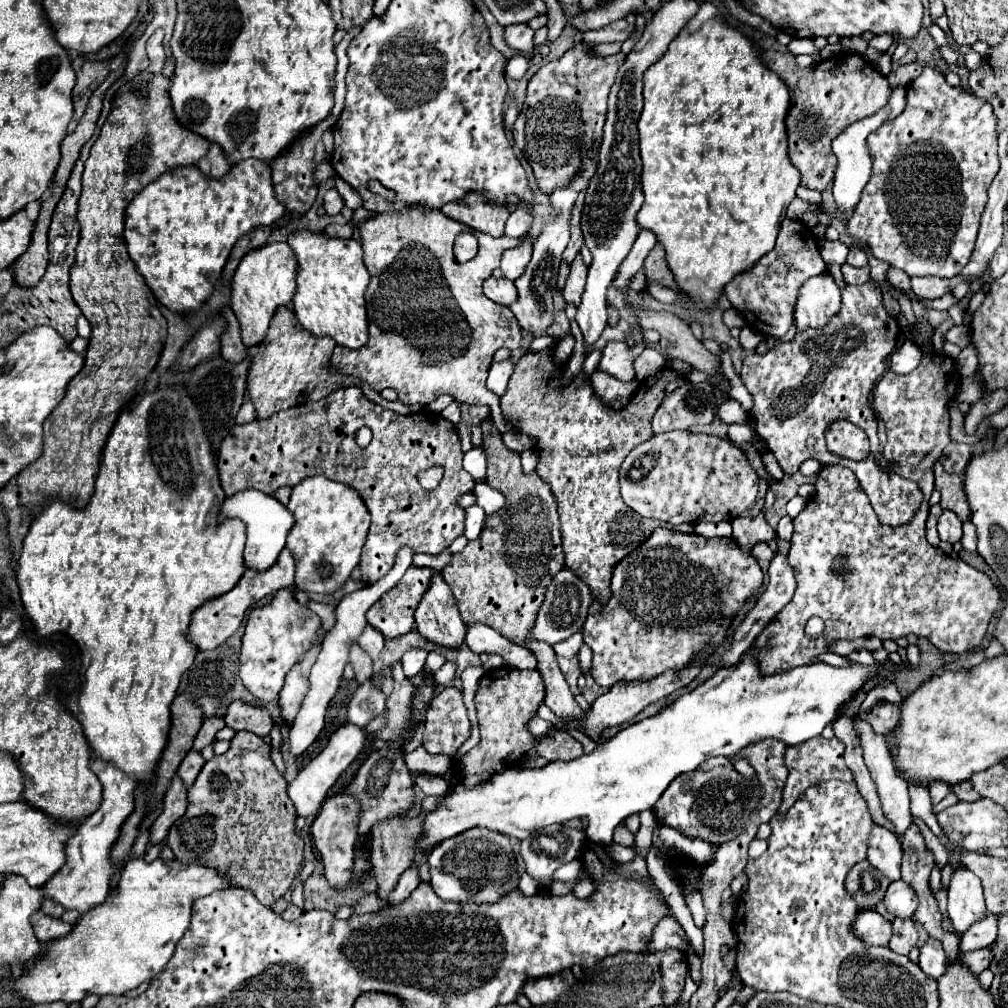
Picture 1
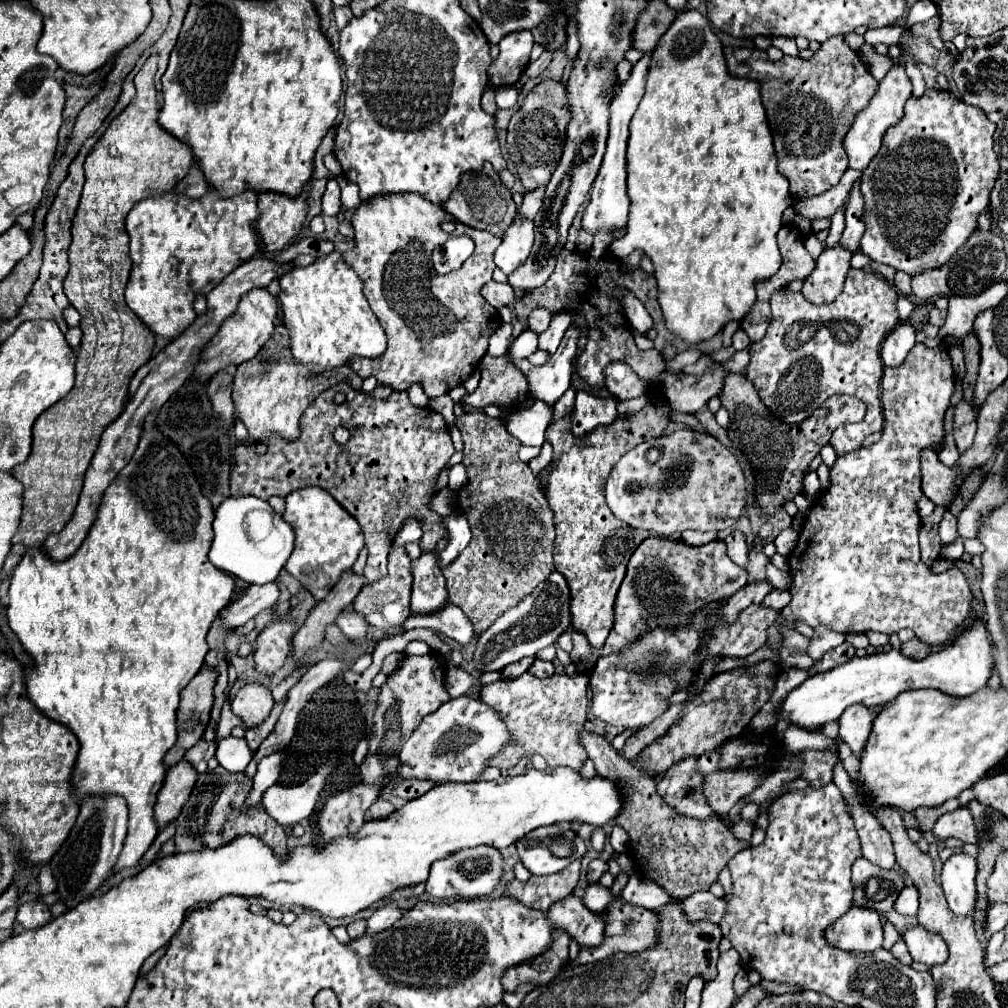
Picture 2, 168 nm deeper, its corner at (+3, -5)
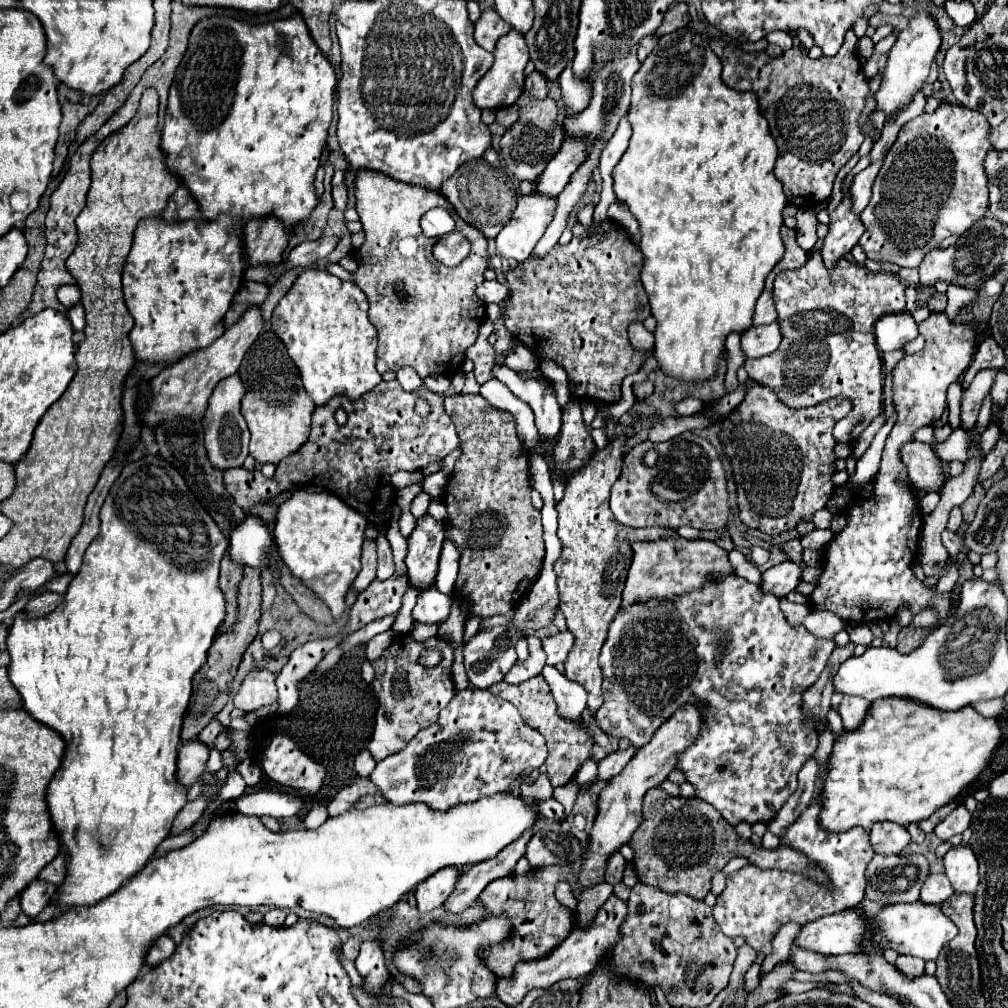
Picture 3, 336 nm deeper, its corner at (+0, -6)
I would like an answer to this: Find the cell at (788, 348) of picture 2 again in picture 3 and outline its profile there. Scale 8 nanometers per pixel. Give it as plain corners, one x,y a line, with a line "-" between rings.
814,247
808,253
808,261
800,269
778,273
774,281
774,301
782,327
782,343
776,353
746,361
744,369
748,371
748,377
760,385
770,387
780,397
780,401
792,409
812,407
838,395
848,397
854,407
854,417
850,417
850,421
840,421
840,427
836,427
836,441
856,441
858,435
872,423
872,419
878,417
882,407
882,359
876,349
874,321
882,315
904,311
904,289
906,285
898,275
872,273
848,257
842,257
834,269
826,269
820,249

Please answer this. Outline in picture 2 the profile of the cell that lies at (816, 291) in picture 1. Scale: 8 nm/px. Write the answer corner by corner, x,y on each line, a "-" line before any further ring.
825,248
817,258
813,276
803,282
801,294
805,296
805,300
815,306
835,302
835,298
843,290
845,276
849,272
849,260
851,256
843,248

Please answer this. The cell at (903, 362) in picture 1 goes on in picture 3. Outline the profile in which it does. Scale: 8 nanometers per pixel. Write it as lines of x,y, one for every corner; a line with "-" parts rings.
902,311
880,317
874,325
874,333
876,333
876,345
882,353
902,351
906,343
918,337
918,325
910,313

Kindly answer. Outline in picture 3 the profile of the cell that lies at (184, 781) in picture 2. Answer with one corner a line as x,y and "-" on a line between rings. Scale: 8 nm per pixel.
192,739
180,745
178,751
178,781
184,787
190,787
198,777
204,775
206,771
206,761
208,761
210,749
206,743

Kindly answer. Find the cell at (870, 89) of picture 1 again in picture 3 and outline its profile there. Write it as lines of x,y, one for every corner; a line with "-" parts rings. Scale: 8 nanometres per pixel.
850,29
846,33
846,41
842,49
834,57
818,57
810,59
806,53
802,53
800,47
792,47
784,51
780,57
770,57
768,53
744,53
736,45
724,41
724,39
712,39
710,47
722,61
722,79
728,87
736,91
752,91
758,97
758,105
762,115
766,117
770,125
770,133
778,147
778,159
774,167
774,175
782,181
784,193
788,197
790,205
796,207
816,207
830,199
834,179
838,171
850,161
850,157
860,149
864,135
858,129
858,117
864,107
864,101
870,93
868,79
862,71
862,65
856,55
856,43
858,37

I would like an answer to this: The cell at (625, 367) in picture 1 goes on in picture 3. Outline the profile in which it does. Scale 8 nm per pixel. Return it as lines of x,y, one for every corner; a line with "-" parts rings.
640,381
640,383
634,383
632,385
632,391
638,399
648,399
652,393
654,393
654,383
652,381

